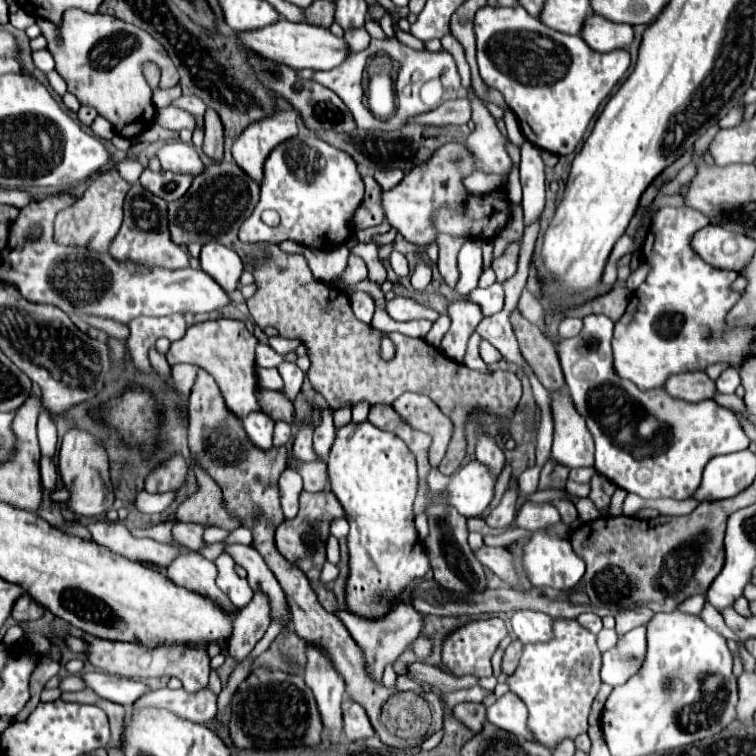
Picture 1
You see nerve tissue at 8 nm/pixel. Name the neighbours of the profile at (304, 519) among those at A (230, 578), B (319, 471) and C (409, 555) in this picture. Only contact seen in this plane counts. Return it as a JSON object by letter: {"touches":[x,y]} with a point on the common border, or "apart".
{"A":"apart","B":{"touches":[314,492]},"C":{"touches":[337,500]}}

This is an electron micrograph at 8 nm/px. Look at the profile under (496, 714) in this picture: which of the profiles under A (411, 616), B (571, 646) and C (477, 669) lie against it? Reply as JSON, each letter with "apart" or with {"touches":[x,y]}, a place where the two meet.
{"A":"apart","B":{"touches":[527,710]},"C":"apart"}

